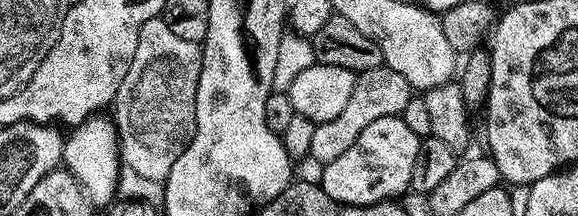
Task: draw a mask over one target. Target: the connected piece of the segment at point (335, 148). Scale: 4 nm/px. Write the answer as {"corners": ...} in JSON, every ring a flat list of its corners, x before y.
{"corners":[[383,65,359,71,354,92,350,95,346,108,342,108,342,112,338,112,334,120,316,123,309,148,310,157,323,163,338,160,338,156,342,156,342,152,346,152,346,148,350,148,350,144,354,144,354,140,362,136,362,128,374,124,374,120,382,120,382,116,403,115,406,104,410,104,412,97,412,85,399,72,394,72,394,68]]}

